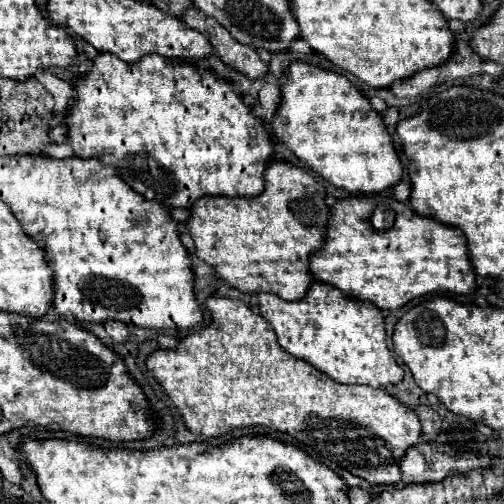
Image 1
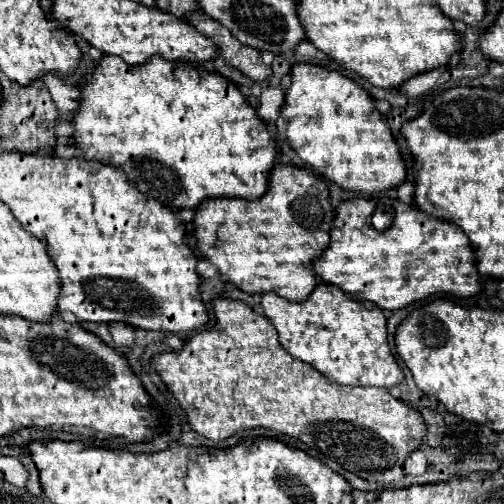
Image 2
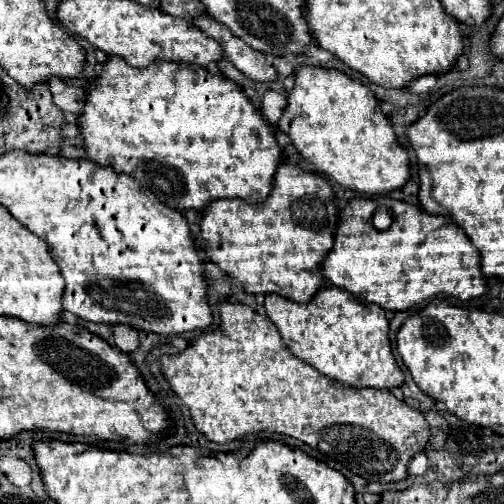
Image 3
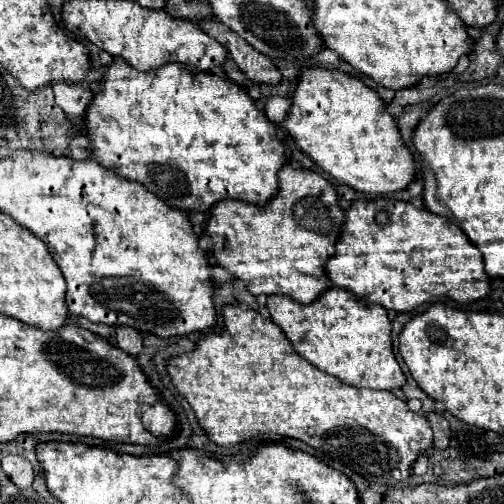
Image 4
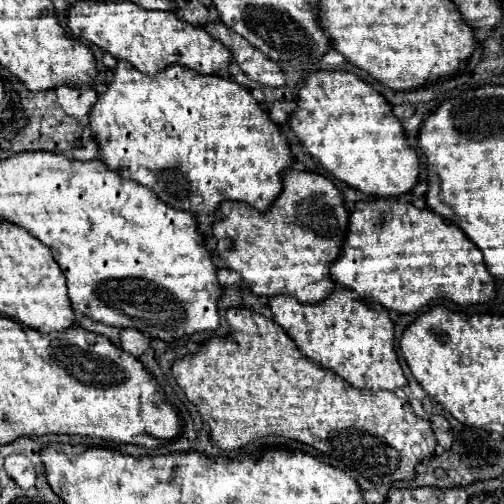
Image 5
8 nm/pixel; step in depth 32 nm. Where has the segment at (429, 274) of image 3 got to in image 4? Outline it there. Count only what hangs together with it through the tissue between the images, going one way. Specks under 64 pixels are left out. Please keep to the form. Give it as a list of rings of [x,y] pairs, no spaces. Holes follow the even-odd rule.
[[[394,198],[354,200],[352,206],[346,208],[340,238],[336,242],[336,252],[326,262],[326,276],[334,286],[354,292],[360,300],[380,304],[386,310],[396,310],[396,312],[412,312],[420,304],[430,302],[438,296],[466,304],[484,298],[490,292],[490,280],[484,272],[480,250],[468,240],[468,236],[464,236],[464,232],[452,220],[444,216],[436,216],[424,208],[416,208],[408,202],[400,202]],[[382,208],[390,216],[390,224],[384,228],[380,228],[374,222],[376,212]],[[416,242],[430,242],[430,246],[426,248]]]

